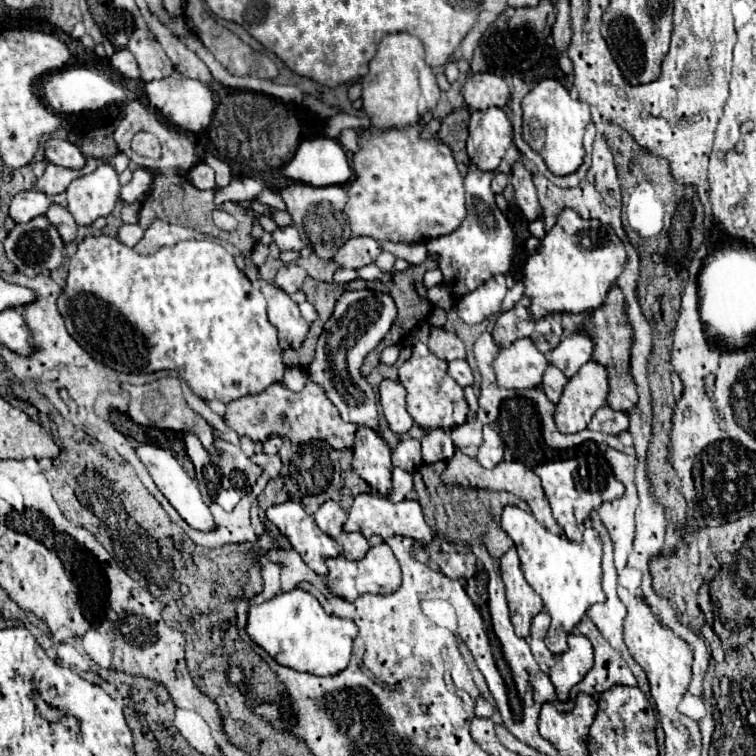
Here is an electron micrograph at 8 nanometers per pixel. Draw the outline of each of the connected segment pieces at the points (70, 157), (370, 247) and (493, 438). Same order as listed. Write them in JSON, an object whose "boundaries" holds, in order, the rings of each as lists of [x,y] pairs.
{"boundaries":[[[[50,139],[50,141],[46,141],[44,143],[44,155],[50,163],[60,165],[60,167],[80,169],[86,163],[86,157],[68,139]]],[[[350,237],[334,255],[334,261],[340,267],[358,269],[364,265],[370,265],[376,261],[376,257],[382,253],[380,245],[372,237]]],[[[484,427],[482,429],[484,433],[484,443],[478,447],[478,455],[476,455],[476,461],[486,467],[486,469],[492,469],[496,467],[500,461],[502,461],[502,453],[504,453],[504,443],[500,439],[500,435],[492,429],[492,427]]]]}

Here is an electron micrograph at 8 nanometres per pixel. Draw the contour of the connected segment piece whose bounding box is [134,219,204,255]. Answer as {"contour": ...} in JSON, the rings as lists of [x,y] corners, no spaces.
{"contour":[[[156,219],[144,231],[144,237],[134,245],[134,251],[140,255],[150,255],[150,253],[156,253],[160,247],[176,245],[176,243],[188,241],[188,239],[196,239],[196,236],[197,238],[204,237],[203,234],[196,233],[194,229],[188,229],[182,225],[172,225],[172,223],[166,223],[162,219]]]}

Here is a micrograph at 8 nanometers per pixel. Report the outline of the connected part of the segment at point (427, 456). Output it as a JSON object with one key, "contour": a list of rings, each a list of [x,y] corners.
{"contour":[[[430,429],[426,431],[426,435],[422,437],[422,459],[426,463],[436,463],[436,461],[444,461],[448,457],[452,457],[454,453],[454,445],[452,445],[452,439],[446,435],[446,431],[442,429]]]}

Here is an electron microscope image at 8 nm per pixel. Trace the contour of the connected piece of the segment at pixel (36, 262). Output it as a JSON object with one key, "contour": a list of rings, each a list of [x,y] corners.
{"contour":[[[42,215],[28,223],[16,225],[8,233],[4,249],[20,273],[34,277],[62,265],[64,243],[56,227]]]}

